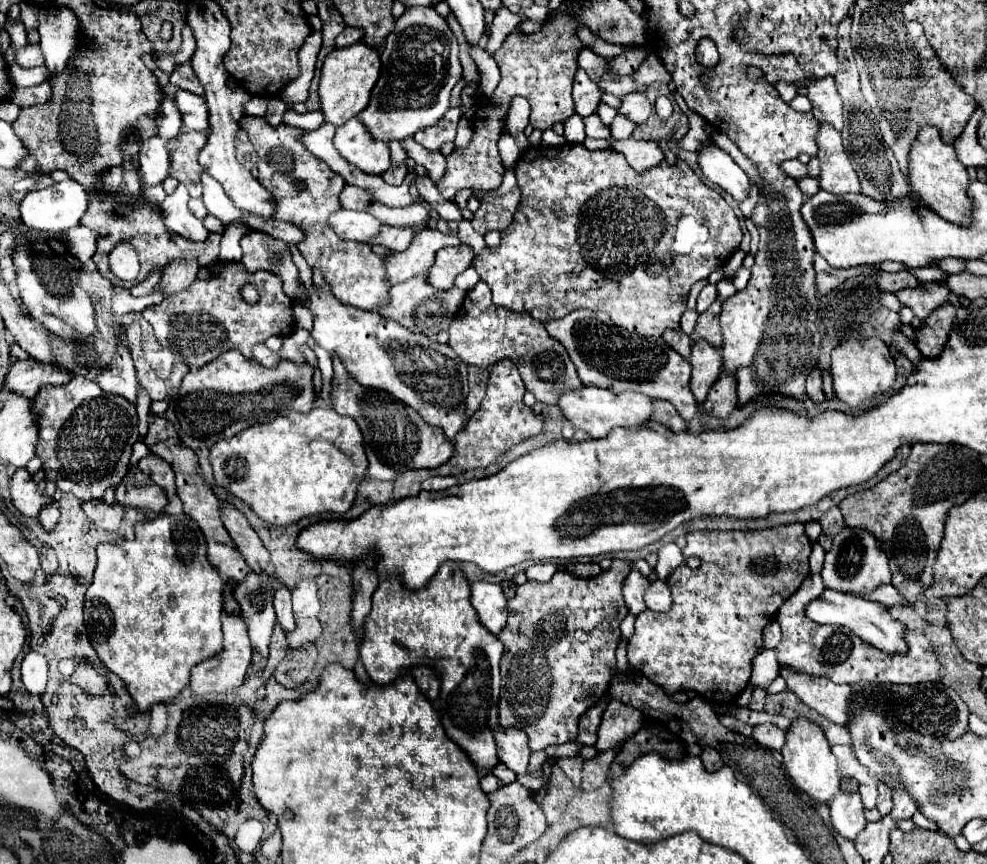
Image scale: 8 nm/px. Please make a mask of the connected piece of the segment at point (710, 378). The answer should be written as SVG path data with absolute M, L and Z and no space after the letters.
M695 341L689 363L693 367L691 393L699 403L703 403L711 385L721 375L721 355L707 341Z

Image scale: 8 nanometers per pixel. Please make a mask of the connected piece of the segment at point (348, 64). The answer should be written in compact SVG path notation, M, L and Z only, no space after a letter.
M361 41L345 49L331 51L321 67L321 81L319 81L319 91L317 91L325 123L331 123L335 127L345 125L359 111L363 111L369 103L369 95L379 77L379 71L381 71L381 61L379 61L377 51L367 47Z

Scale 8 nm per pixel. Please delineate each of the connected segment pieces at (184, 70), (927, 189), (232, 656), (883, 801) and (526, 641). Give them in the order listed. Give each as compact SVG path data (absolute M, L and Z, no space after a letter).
M177 65L175 71L171 73L169 81L171 81L171 85L175 85L179 89L185 89L185 91L191 91L191 93L197 93L197 95L203 95L203 87L199 85L199 79L195 77L191 65Z
M925 126L919 130L911 151L909 152L909 183L911 191L929 207L933 213L939 213L945 221L955 225L971 225L971 201L967 197L967 171L963 163L957 159L953 145L943 143L938 130L933 126Z
M223 613L223 651L217 657L211 657L191 669L191 693L197 697L203 697L207 693L231 693L237 685L243 685L247 677L247 669L251 665L251 643L247 637L247 625L241 617L233 617Z
M879 783L879 805L877 805L877 809L885 815L887 813L887 807L891 807L891 805L887 805L887 803L891 803L891 795L893 795L893 791L889 789L889 787L885 787L883 783Z
M615 559L611 563L611 567L595 577L589 577L589 579L581 579L581 577L575 577L571 573L567 573L563 567L559 567L559 571L553 575L551 581L547 583L537 583L537 581L527 581L523 585L517 587L517 595L509 601L507 609L509 609L509 621L507 625L503 627L503 631L497 635L499 641L503 641L505 645L505 651L503 651L503 657L501 657L501 699L499 699L499 723L503 729L523 729L529 737L529 747L533 751L543 751L545 747L553 745L553 743L567 743L567 741L575 741L577 739L577 727L579 727L579 717L593 705L597 705L603 697L603 693L607 691L609 687L609 681L613 677L613 671L611 667L615 667L615 649L621 641L621 633L619 633L619 623L625 619L627 615L627 607L625 607L625 601L623 601L623 595L621 595L621 583L625 579L625 575L629 573L629 563L627 561L619 561Z

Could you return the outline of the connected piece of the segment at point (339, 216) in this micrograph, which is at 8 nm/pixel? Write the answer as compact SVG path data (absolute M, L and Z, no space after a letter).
M339 209L329 217L329 223L339 237L359 243L369 243L381 231L381 223L373 215L361 211Z

